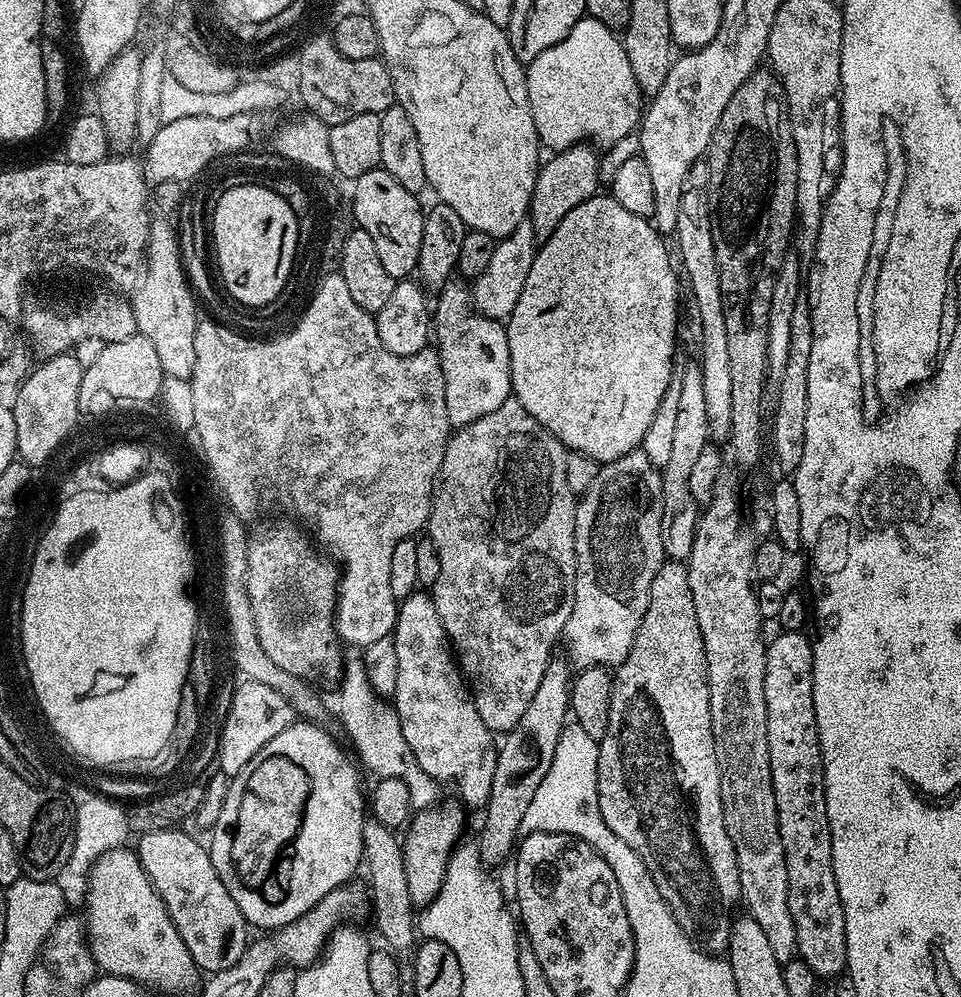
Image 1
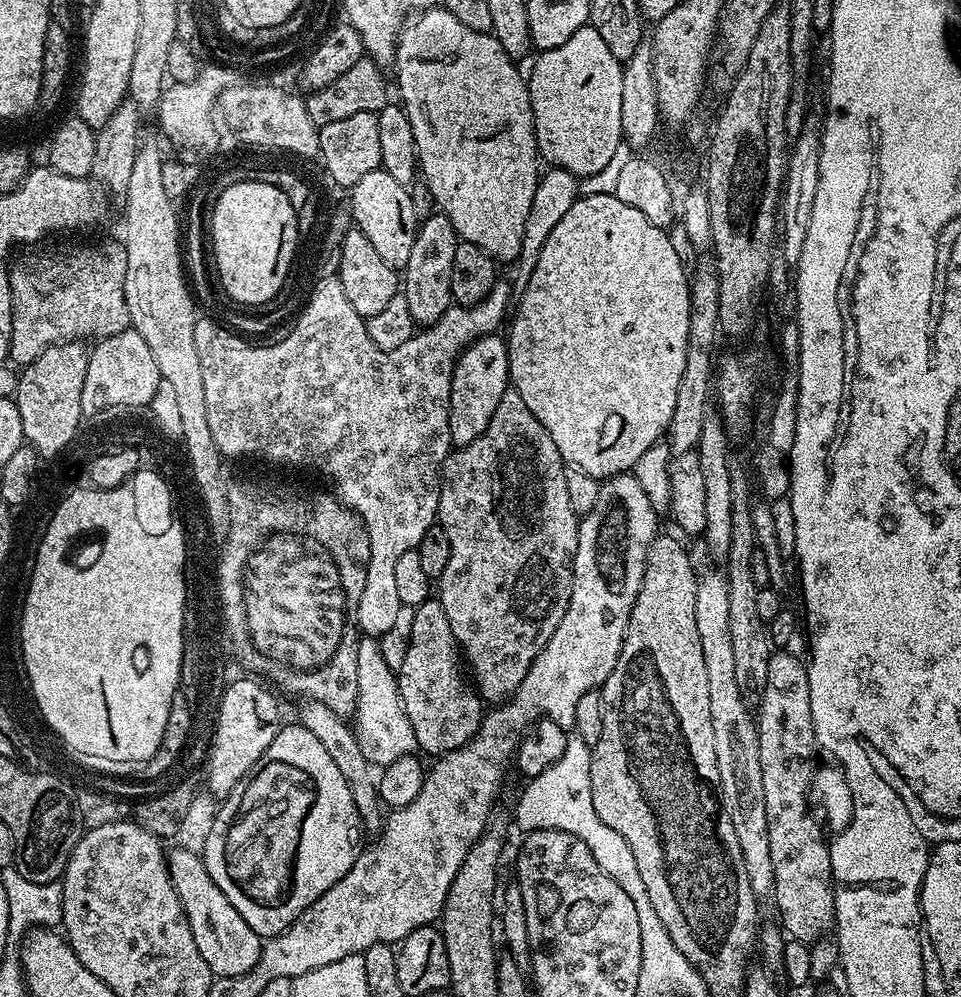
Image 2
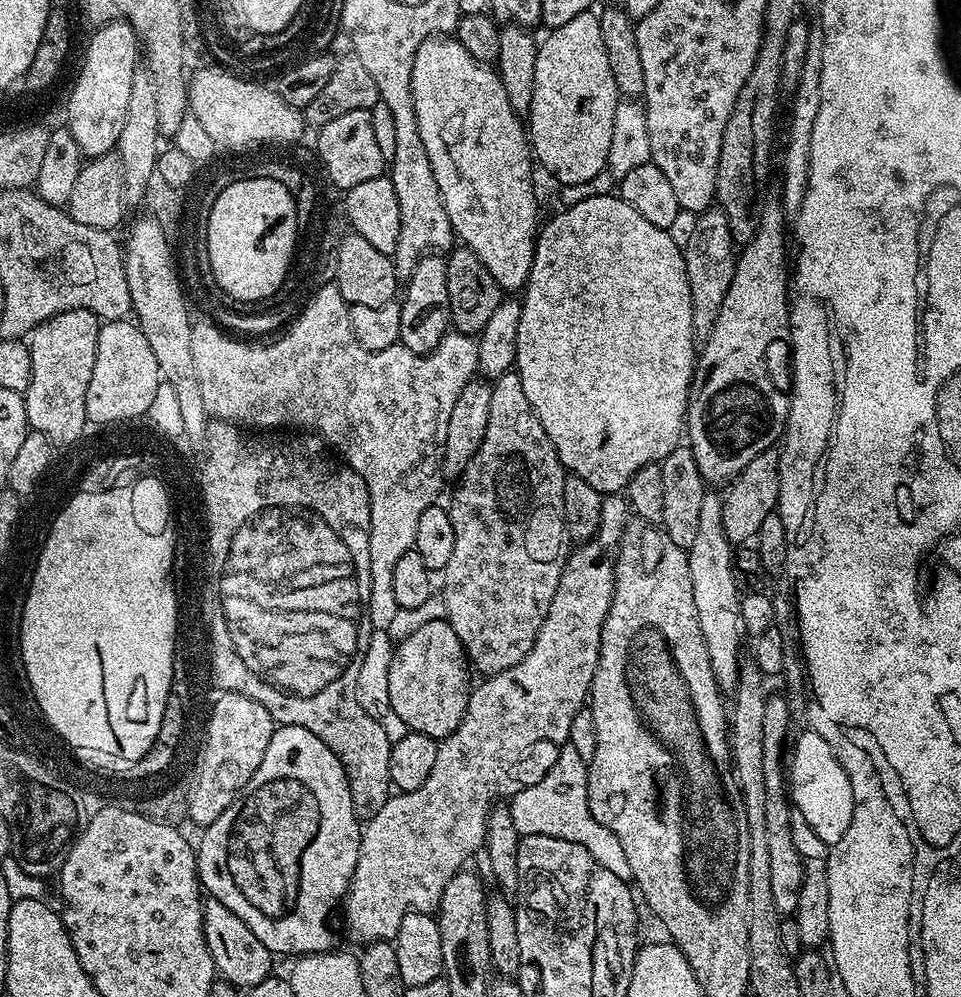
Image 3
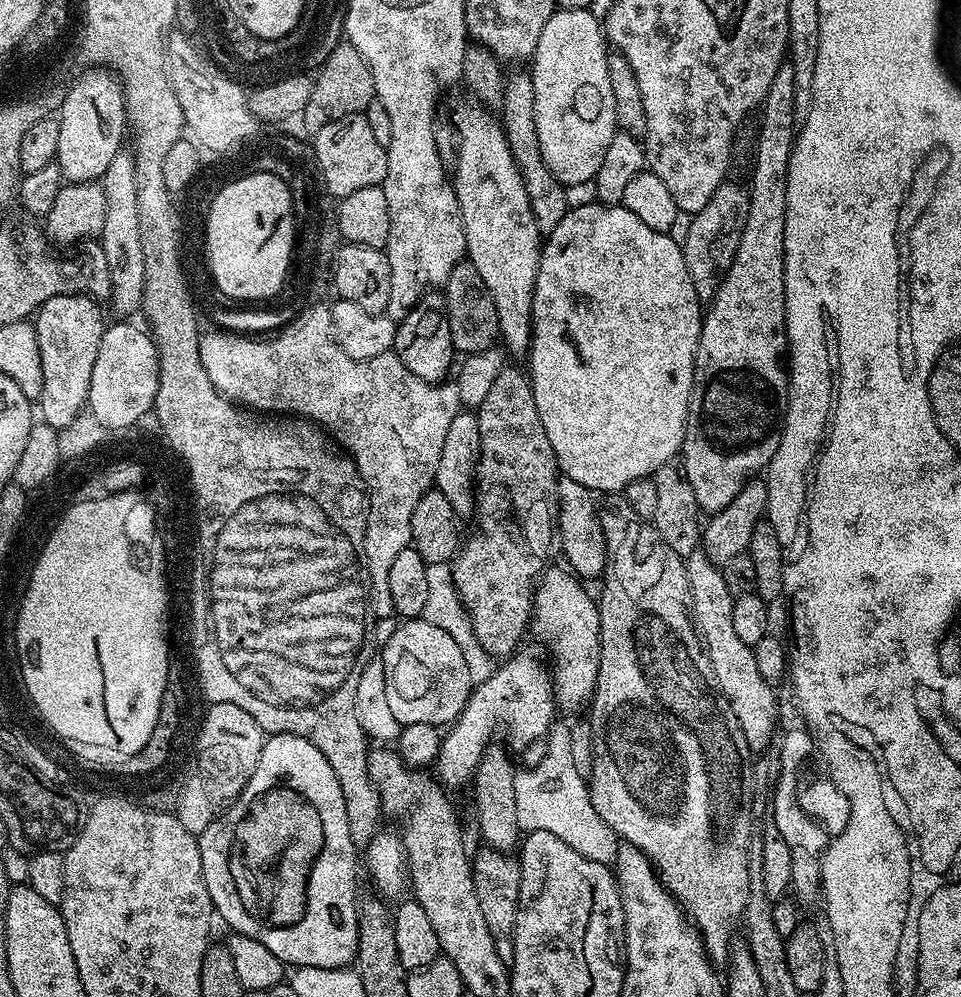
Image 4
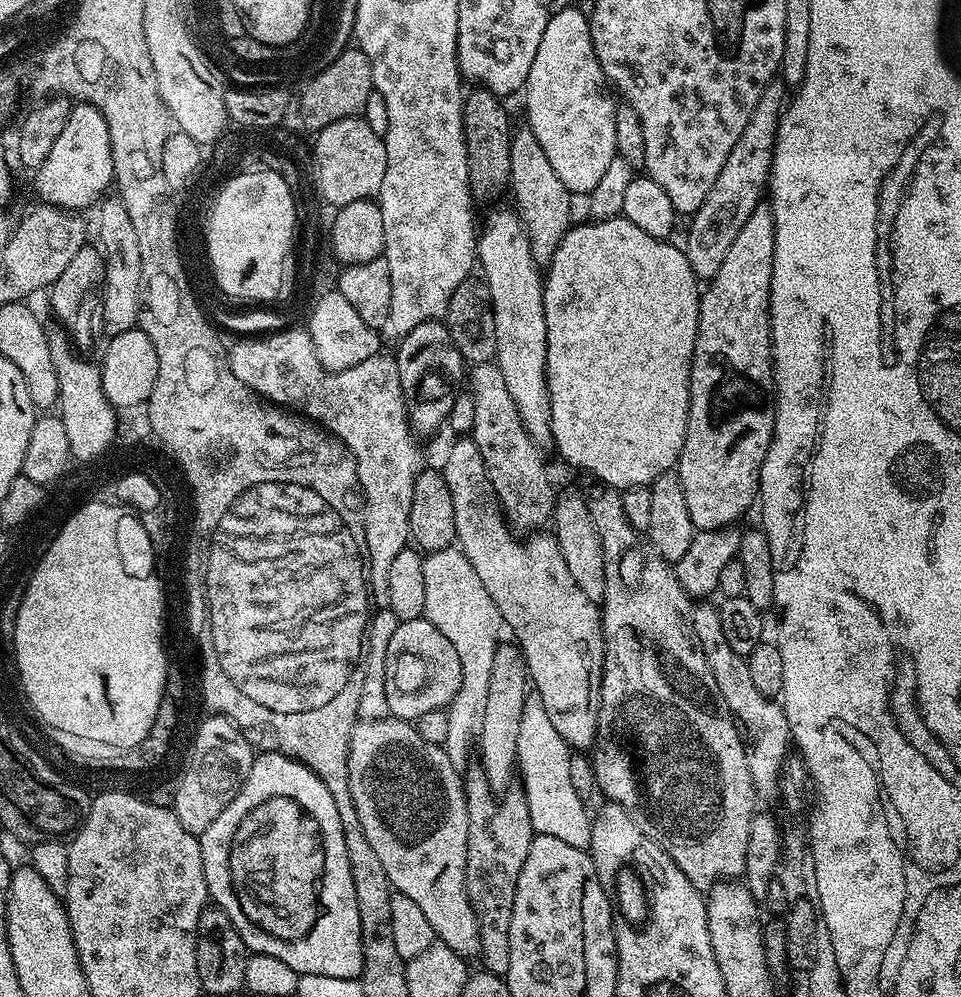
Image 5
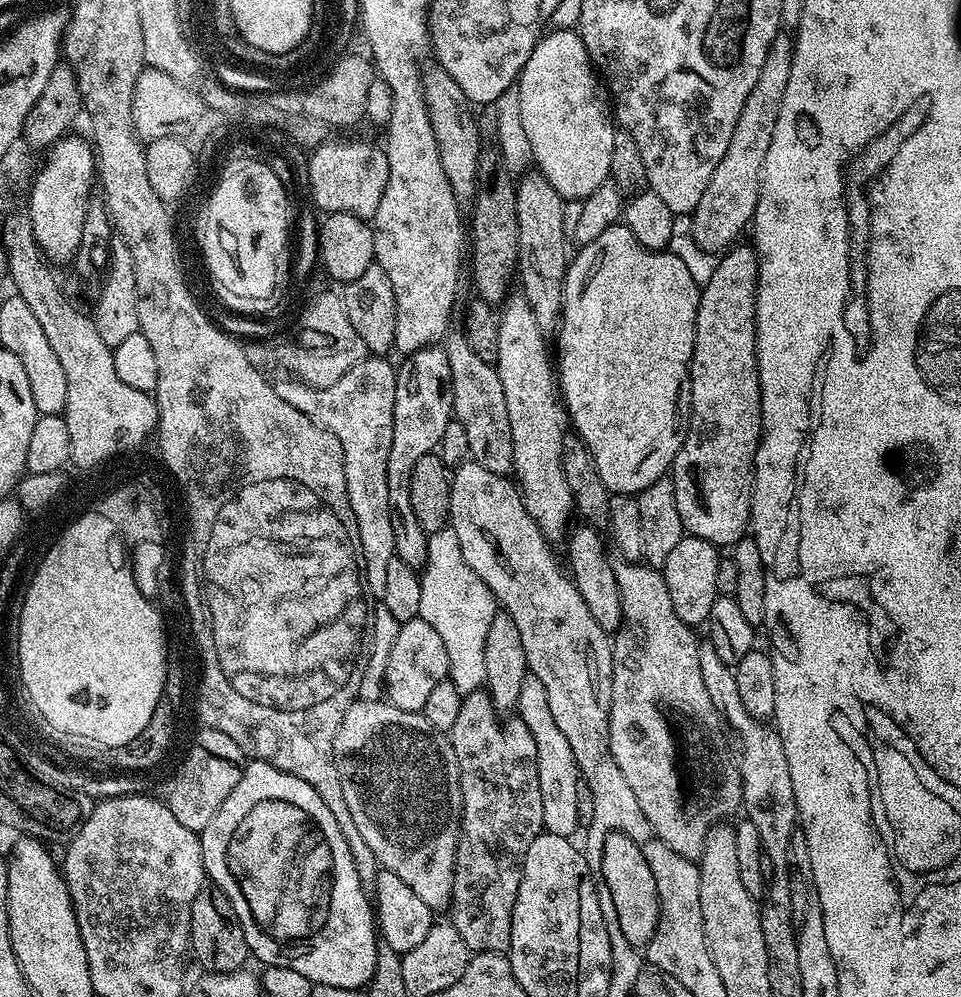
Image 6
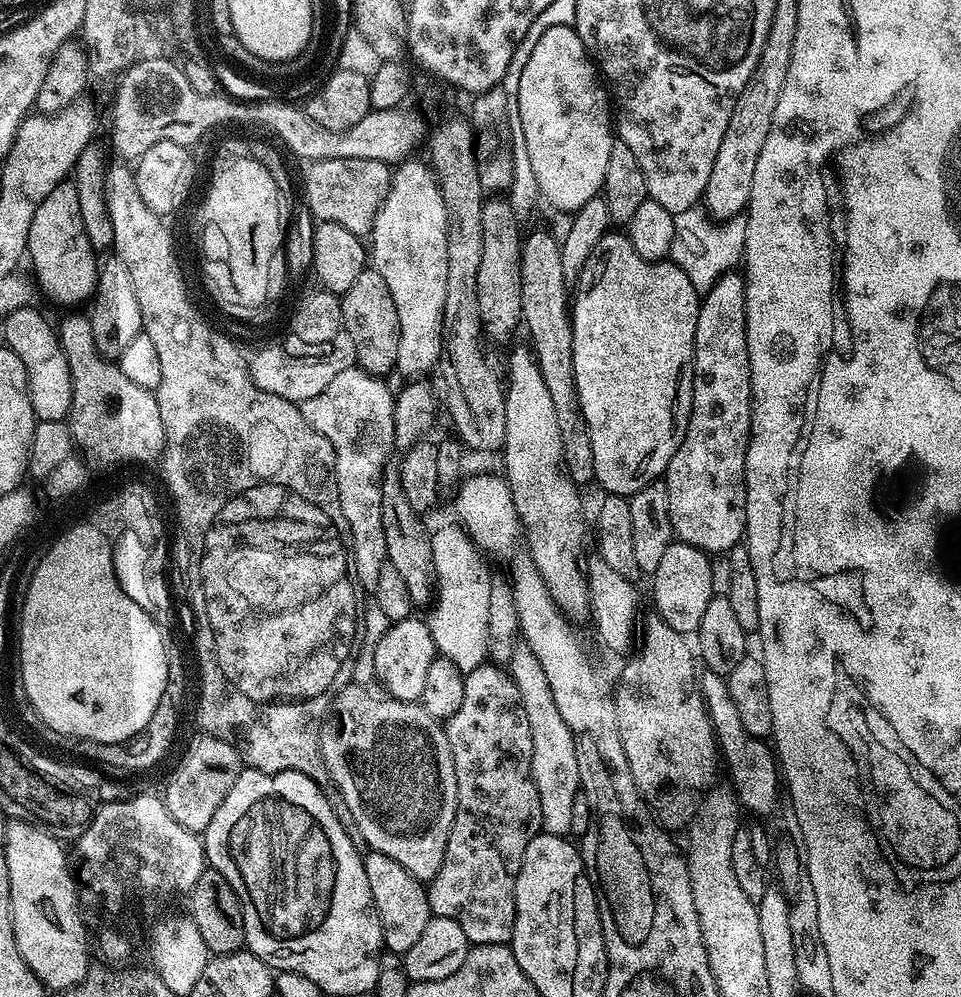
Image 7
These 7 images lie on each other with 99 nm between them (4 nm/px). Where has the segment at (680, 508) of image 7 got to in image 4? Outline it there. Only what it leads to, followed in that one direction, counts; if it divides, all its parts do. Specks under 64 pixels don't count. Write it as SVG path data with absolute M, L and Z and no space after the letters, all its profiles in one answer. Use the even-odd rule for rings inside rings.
M787 62L780 65L778 74L774 74L774 82L770 82L770 90L766 90L764 103L758 109L760 129L756 132L756 153L752 156L752 177L746 180L748 190L748 213L746 226L742 230L742 238L738 242L738 250L732 259L732 265L724 273L714 298L707 305L700 322L700 337L696 351L696 365L692 379L692 401L688 403L688 421L684 427L684 447L682 449L682 467L690 482L690 490L694 490L694 498L698 498L701 513L711 514L730 506L734 502L734 494L742 490L749 480L757 475L759 470L767 469L780 445L780 435L784 429L784 411L788 405L788 378L785 365L782 363L782 349L785 347L788 335L784 325L784 235L786 234L786 178L792 147L796 141L798 122L794 118L794 66Z

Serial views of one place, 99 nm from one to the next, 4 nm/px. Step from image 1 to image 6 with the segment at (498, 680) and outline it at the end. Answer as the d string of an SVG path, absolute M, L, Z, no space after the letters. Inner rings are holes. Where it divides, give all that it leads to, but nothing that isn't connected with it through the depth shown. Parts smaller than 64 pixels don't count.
M449 331L446 337L446 351L452 375L452 410L455 419L461 420L466 430L466 438L470 438L470 456L486 470L499 476L508 476L512 472L514 462L514 442L510 434L510 414L506 410L506 394L502 394L502 382L498 378L495 367L471 349L463 331Z

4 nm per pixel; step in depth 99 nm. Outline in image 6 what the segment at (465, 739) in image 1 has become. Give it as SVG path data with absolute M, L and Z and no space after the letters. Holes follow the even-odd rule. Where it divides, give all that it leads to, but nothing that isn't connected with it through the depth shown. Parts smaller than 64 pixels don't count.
M407 620L401 624L398 636L390 648L389 661L386 662L384 688L387 703L398 706L398 710L423 713L426 698L438 682L448 679L448 655L442 638L434 631L430 622Z

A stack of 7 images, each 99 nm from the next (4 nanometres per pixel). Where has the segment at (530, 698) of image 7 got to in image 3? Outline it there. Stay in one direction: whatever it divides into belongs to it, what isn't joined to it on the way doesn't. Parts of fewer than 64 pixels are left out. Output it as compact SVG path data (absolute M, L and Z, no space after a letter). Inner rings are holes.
M565 743L559 749L556 761L548 768L548 773L541 780L533 782L529 788L515 793L510 800L510 811L514 818L514 826L521 836L549 836L562 838L566 842L574 842L582 846L610 874L618 874L618 878L632 880L630 862L626 862L626 853L622 851L622 842L602 826L590 814L588 805L588 761L584 760L574 746Z

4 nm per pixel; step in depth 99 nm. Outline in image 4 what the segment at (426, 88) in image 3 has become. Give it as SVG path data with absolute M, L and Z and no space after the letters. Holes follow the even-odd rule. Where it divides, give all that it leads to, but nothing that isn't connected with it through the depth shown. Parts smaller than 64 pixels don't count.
M479 103L460 104L453 114L456 136L460 145L456 148L456 169L450 172L452 188L462 210L462 222L466 230L466 260L473 264L486 284L494 300L499 324L499 339L509 353L523 357L532 346L532 299L534 282L538 278L538 262L542 247L542 233L530 210L530 198L526 198L526 186L522 174L514 162L514 154L506 140L504 126L489 109Z

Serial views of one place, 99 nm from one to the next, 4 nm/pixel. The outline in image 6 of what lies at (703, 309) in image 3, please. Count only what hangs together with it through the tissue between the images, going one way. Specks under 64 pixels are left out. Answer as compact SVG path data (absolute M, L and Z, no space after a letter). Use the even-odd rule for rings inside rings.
M778 35L774 42L770 42L758 82L754 82L754 90L750 90L742 106L742 114L738 114L738 126L734 126L734 134L730 134L730 146L726 146L726 154L722 154L722 162L718 162L710 178L710 186L706 186L706 194L702 194L702 202L698 202L696 211L691 213L690 235L704 252L723 253L729 245L741 239L740 231L743 228L745 231L752 223L752 215L758 206L762 166L766 166L766 153L770 151L770 141L774 138L778 110L782 110L786 82L790 82L794 40L787 35Z

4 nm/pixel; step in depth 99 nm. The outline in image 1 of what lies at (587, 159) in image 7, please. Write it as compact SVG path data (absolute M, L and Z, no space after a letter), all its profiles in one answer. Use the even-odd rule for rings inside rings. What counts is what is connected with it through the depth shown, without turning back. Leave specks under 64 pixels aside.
M591 18L579 20L574 30L558 42L558 46L542 50L538 58L527 64L526 75L530 114L534 114L534 126L545 149L550 148L557 153L576 144L591 142L596 146L601 144L600 148L607 150L611 144L618 142L618 138L626 138L626 134L637 131L642 119L642 93L634 78L634 70L630 70L630 58L626 58L623 39L602 22Z

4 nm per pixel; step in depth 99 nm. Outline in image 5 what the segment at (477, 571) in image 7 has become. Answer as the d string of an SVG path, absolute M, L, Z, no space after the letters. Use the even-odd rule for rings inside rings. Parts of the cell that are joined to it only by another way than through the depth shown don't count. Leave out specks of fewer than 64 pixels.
M453 546L424 556L422 575L426 582L426 606L423 619L429 620L445 638L450 638L462 662L462 686L447 709L450 730L442 745L454 766L464 770L469 767L468 755L473 755L474 743L482 730L482 717L486 714L486 697L490 691L490 669L494 663L494 650L501 643L502 621L494 598L486 594L482 578L474 574L474 566L459 547Z

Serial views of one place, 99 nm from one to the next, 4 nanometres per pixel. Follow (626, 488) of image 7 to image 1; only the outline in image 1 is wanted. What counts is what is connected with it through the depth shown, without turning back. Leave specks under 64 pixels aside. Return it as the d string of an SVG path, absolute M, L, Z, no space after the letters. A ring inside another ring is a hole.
M611 194L590 197L570 210L562 218L562 222L558 223L557 229L537 247L534 266L530 266L530 274L526 274L526 283L521 296L518 297L518 306L514 306L514 314L510 314L506 321L512 396L518 402L522 402L522 406L526 406L526 410L546 431L561 440L568 452L581 452L594 458L601 465L635 452L643 445L646 429L654 419L654 414L658 411L658 402L662 402L662 394L666 392L666 386L670 384L674 375L672 359L676 356L676 323L680 320L682 280L678 275L673 253L670 248L668 253L664 240L665 237L657 232L651 219L630 214L630 210L625 210Z

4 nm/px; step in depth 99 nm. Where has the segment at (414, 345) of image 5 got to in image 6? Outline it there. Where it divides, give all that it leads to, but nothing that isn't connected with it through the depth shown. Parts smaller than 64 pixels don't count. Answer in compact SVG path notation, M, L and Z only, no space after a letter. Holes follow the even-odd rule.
M433 346L407 353L396 368L394 390L394 438L390 446L390 458L386 460L386 482L390 490L388 508L394 522L394 546L396 559L406 566L420 570L426 562L429 533L414 518L414 506L410 506L408 480L418 466L418 458L431 456L446 434L446 426L454 419L452 410L452 375L448 353L443 347Z

